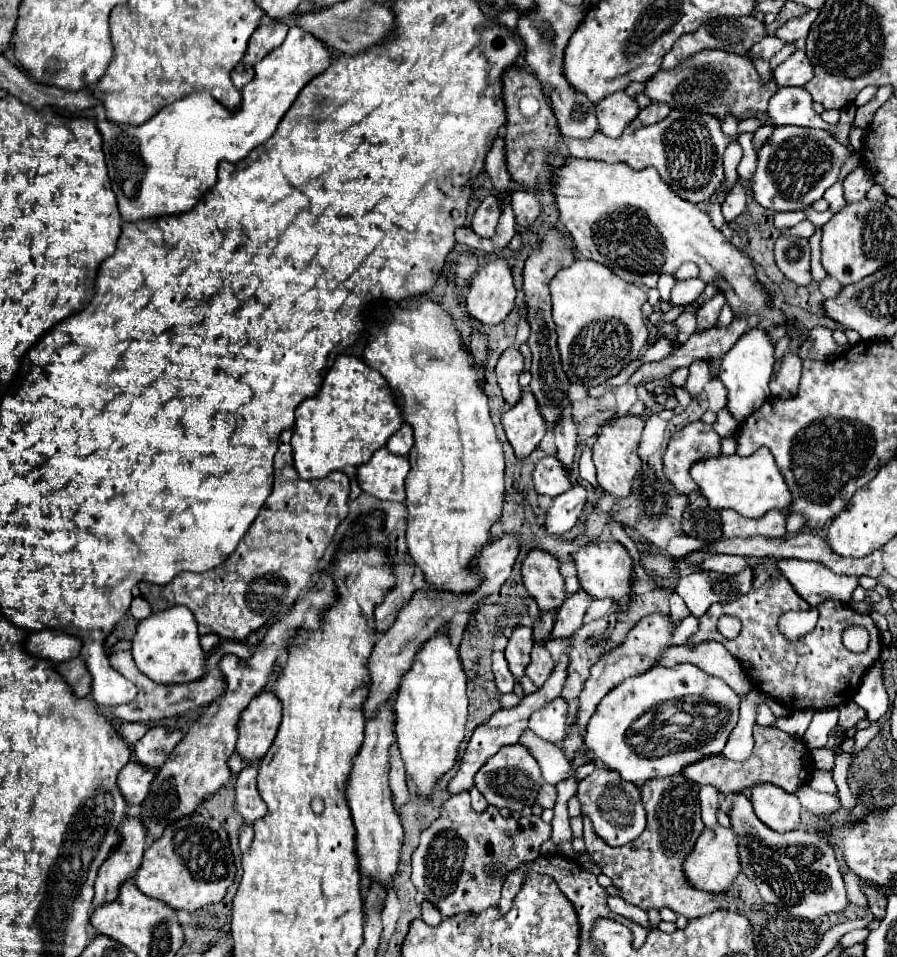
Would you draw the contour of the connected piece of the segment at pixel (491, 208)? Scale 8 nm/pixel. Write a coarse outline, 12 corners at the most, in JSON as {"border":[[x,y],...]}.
{"border":[[490,195],[476,209],[472,231],[492,237],[500,209]]}

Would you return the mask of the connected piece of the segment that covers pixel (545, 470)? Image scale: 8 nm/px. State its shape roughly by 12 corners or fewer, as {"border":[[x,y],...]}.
{"border":[[556,457],[532,471],[536,493],[556,497],[572,487]]}

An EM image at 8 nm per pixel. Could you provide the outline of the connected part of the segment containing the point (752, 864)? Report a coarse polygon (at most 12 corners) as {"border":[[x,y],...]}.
{"border":[[738,793],[742,871],[766,903],[818,919],[848,905],[826,837],[776,833]]}

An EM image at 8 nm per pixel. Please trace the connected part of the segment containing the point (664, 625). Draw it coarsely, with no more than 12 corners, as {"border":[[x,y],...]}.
{"border":[[648,615],[592,667],[578,719],[562,741],[570,761],[596,705],[656,665],[674,623]]}

